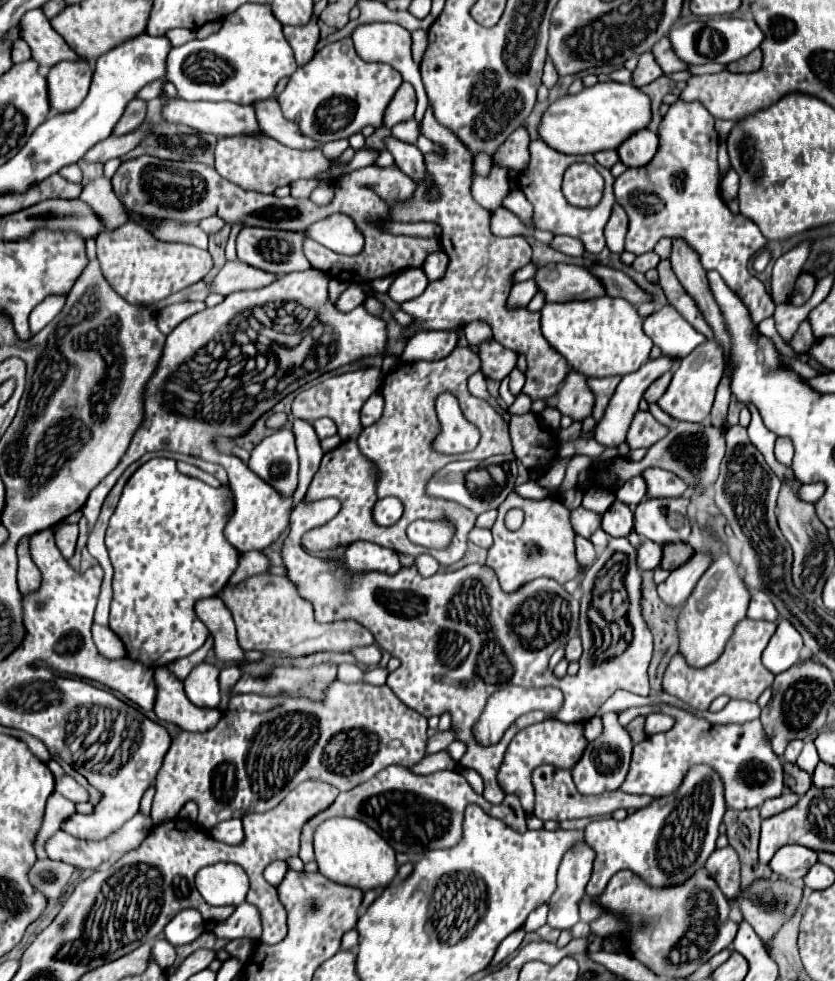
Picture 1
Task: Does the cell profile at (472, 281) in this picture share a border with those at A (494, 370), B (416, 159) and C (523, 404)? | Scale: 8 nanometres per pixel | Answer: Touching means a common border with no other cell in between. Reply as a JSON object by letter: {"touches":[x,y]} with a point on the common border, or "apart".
{"A":{"touches":[504,345]},"B":{"touches":[425,167]},"C":{"touches":[527,395]}}

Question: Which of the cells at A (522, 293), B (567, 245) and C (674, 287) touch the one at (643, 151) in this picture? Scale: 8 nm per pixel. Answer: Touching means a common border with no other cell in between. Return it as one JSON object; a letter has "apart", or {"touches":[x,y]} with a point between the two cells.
{"A":"apart","B":"apart","C":"apart"}

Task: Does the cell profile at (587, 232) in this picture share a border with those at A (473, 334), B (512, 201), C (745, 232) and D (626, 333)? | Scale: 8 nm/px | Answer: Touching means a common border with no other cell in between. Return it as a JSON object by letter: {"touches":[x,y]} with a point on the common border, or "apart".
{"A":"apart","B":{"touches":[528,201]},"C":{"touches":[613,191]},"D":"apart"}

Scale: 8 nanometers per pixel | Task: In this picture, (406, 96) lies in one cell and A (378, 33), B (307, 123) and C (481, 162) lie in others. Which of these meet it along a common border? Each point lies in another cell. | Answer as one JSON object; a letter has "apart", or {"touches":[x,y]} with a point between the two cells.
{"A":{"touches":[415,95]},"B":{"touches":[390,102]},"C":"apart"}

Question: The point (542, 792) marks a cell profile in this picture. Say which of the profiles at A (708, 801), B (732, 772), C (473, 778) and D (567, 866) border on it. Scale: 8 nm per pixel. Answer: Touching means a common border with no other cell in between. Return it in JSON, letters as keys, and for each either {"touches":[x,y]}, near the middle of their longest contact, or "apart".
{"A":{"touches":[645,805]},"B":{"touches":[636,794]},"C":"apart","D":"apart"}

